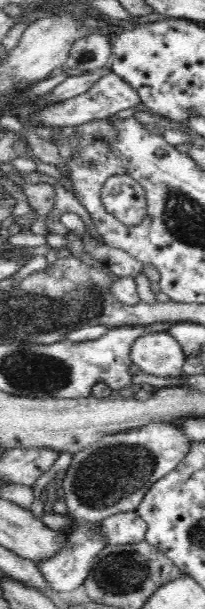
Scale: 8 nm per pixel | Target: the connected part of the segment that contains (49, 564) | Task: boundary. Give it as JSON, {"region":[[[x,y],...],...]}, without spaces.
{"region":[[[100,522],[94,524],[77,524],[73,525],[67,534],[67,546],[59,554],[55,554],[54,558],[47,559],[45,562],[39,562],[36,566],[45,577],[50,586],[59,592],[71,592],[81,584],[91,573],[91,562],[97,558],[96,556],[106,547],[108,541],[105,536],[98,533]]]}

